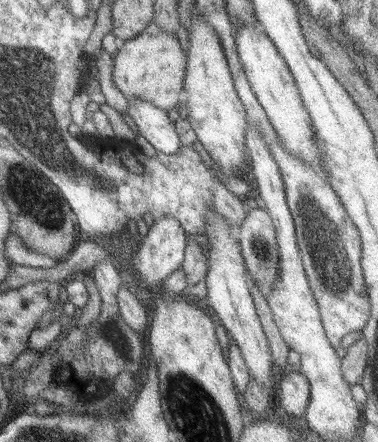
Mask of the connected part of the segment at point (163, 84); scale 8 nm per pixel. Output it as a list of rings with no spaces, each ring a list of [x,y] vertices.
[[[152,20],[142,34],[121,42],[119,53],[113,59],[111,81],[129,102],[139,98],[169,111],[183,100],[183,80],[187,58],[177,34],[164,32]]]

